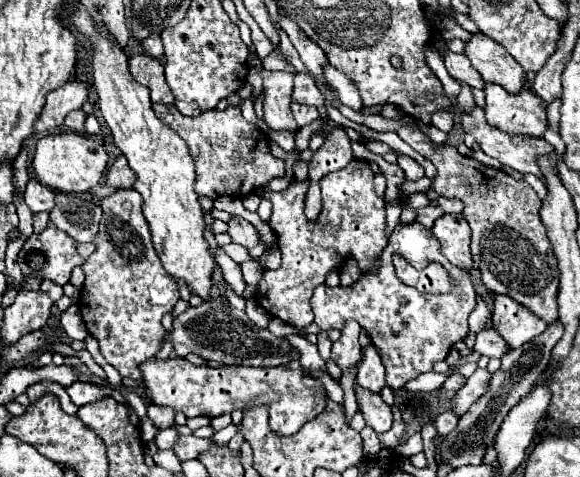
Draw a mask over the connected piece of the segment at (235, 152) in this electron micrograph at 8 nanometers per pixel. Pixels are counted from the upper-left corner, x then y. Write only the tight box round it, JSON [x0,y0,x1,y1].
[158,105,286,198]

